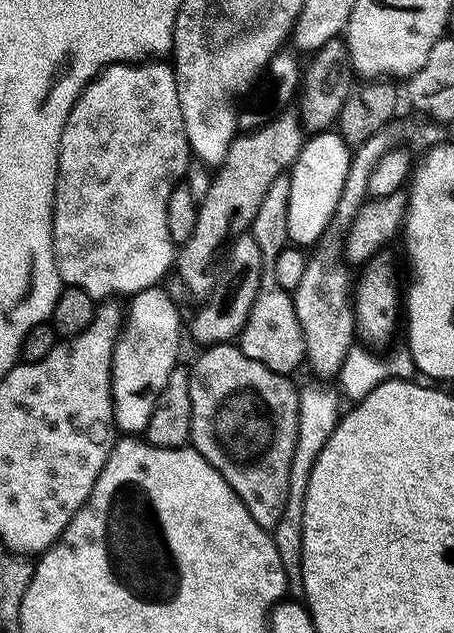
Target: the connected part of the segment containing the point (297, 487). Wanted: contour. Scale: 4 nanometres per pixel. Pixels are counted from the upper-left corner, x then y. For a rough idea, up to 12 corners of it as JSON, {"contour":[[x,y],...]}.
{"contour":[[327,383],[299,389],[286,510],[272,541],[288,587],[303,589],[302,526],[310,470],[342,415]]}

